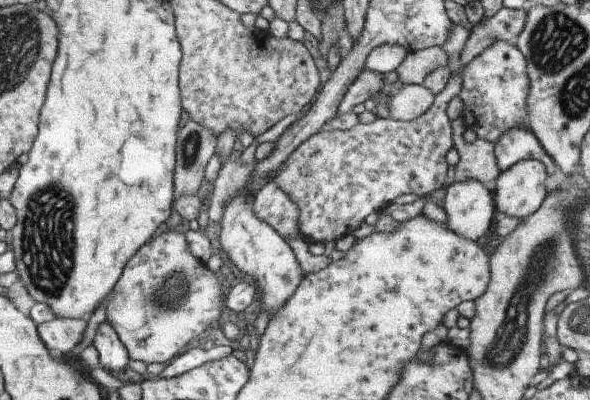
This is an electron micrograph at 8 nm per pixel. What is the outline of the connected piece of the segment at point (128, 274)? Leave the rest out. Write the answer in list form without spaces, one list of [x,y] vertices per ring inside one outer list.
[[[183,227],[176,231],[164,231],[145,241],[123,267],[119,283],[113,287],[107,303],[104,304],[106,322],[113,327],[130,360],[141,361],[147,365],[168,364],[179,356],[178,353],[189,342],[196,337],[201,338],[208,327],[218,326],[220,316],[227,311],[220,282],[203,262],[191,255],[185,240],[185,230]]]

